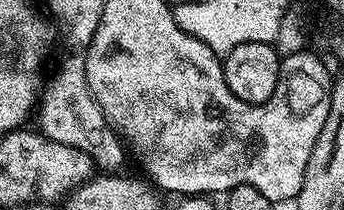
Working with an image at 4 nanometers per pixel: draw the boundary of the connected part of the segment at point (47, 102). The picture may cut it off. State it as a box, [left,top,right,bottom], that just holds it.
[36,59,124,171]

